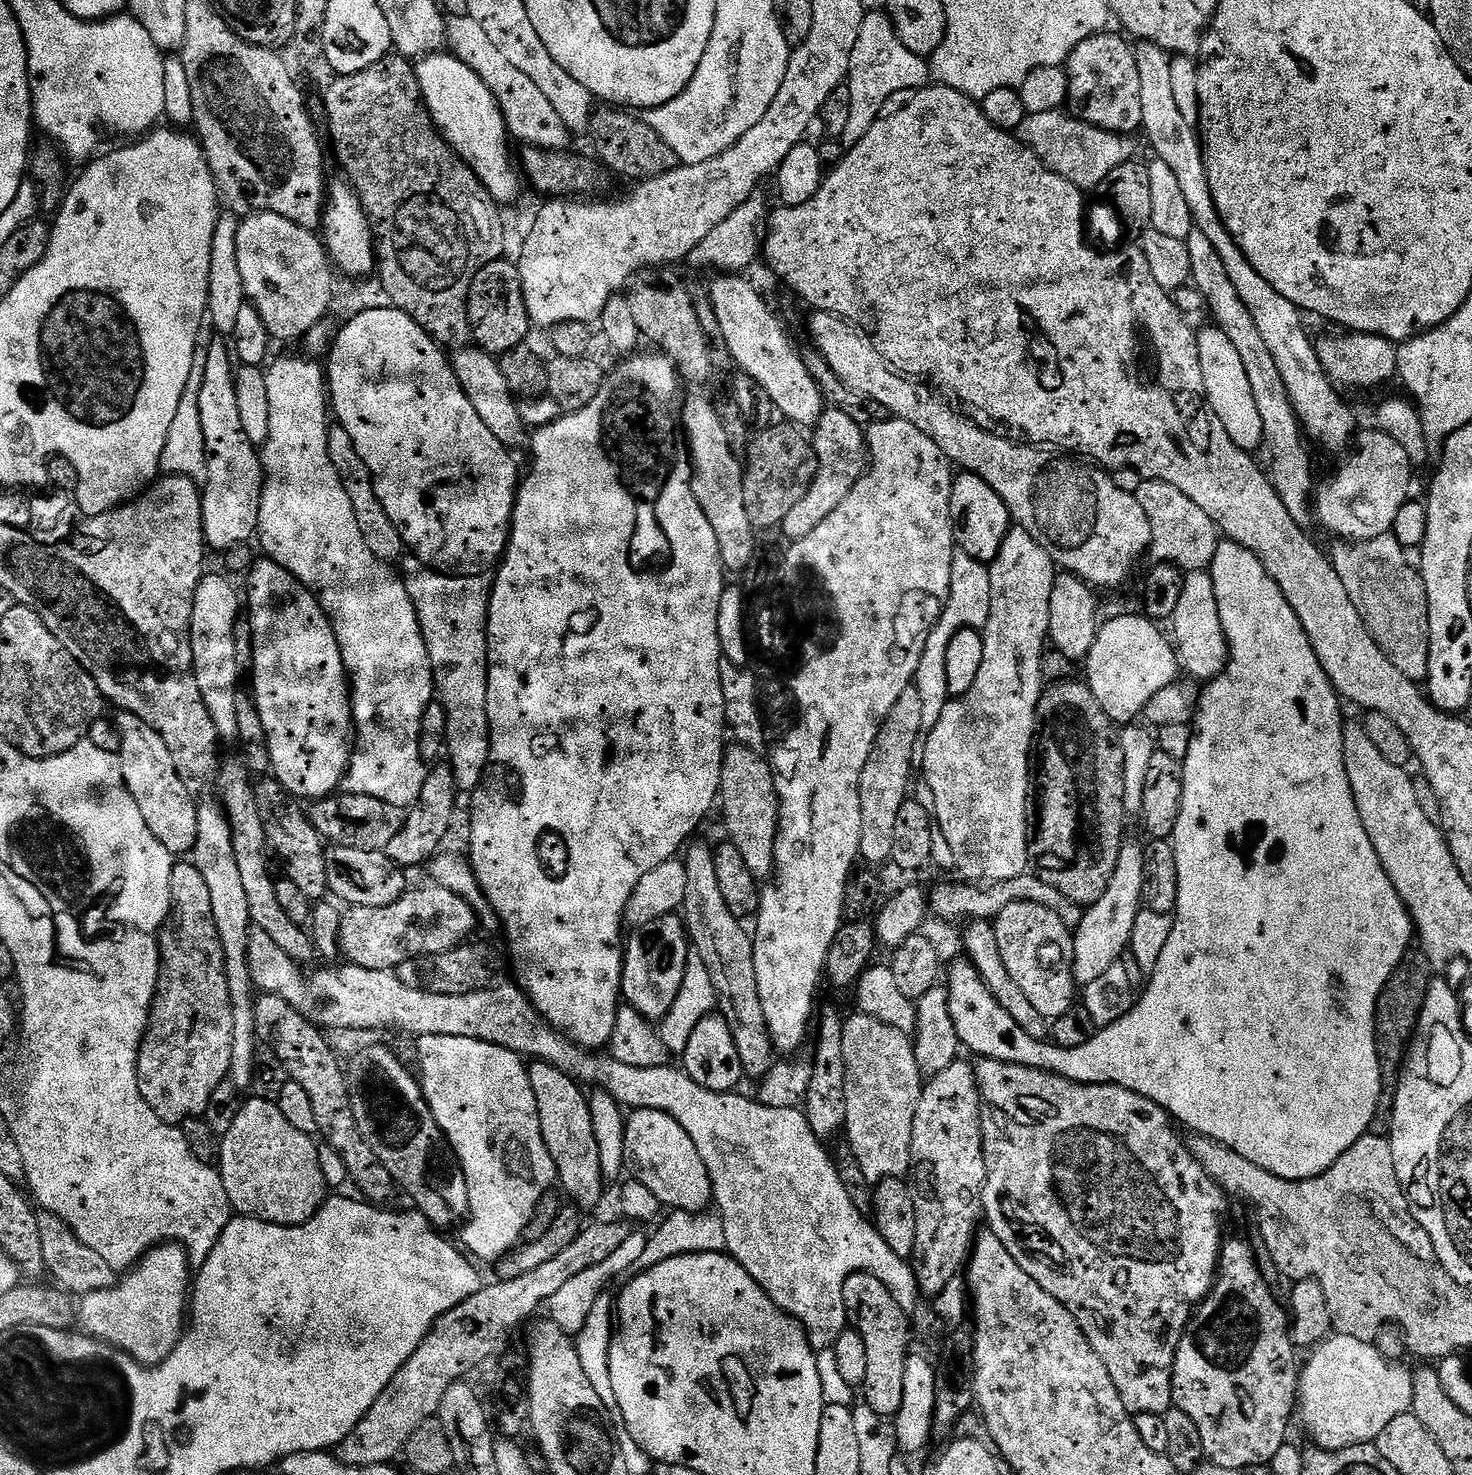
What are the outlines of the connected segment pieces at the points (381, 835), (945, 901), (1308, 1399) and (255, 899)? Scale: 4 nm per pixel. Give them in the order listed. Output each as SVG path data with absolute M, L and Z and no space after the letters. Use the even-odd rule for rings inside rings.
M333 794L323 797L311 805L310 815L314 830L329 845L355 846L358 850L383 852L390 846L398 830L408 817L407 811L394 802L382 802L382 798L370 798L366 794Z
M1031 871L1024 872L1018 878L999 880L997 884L985 883L983 886L976 882L956 880L948 880L945 884L938 885L936 889L931 889L930 912L933 917L936 915L944 920L964 920L963 922L974 920L992 922L998 914L1002 914L1002 910L1006 910L1006 906L1014 902L1038 902L1040 906L1054 910L1054 914L1058 914L1058 918L1062 918L1062 922L1066 922L1066 926L1073 930L1080 925L1084 917L1085 909L1081 904L1066 898L1066 894L1058 890L1058 886L1050 886L1050 882L1046 882L1039 874L1033 874Z
M1329 1335L1313 1351L1308 1365L1303 1365L1300 1373L1298 1389L1298 1420L1308 1427L1312 1435L1311 1443L1318 1448L1325 1448L1333 1452L1349 1448L1351 1444L1370 1444L1376 1441L1378 1434L1394 1422L1404 1412L1412 1407L1413 1373L1407 1372L1400 1362L1393 1362L1385 1358L1375 1343L1359 1340L1353 1336Z
M240 772L230 773L224 780L222 807L230 822L234 852L238 858L238 871L242 877L242 887L246 890L246 903L250 905L250 918L253 925L266 930L266 934L270 934L273 942L282 950L286 950L286 954L290 954L290 958L294 958L297 962L316 960L318 955L311 935L305 929L303 932L292 921L291 914L284 909L284 904L280 901L280 892L276 889L275 882L272 881L275 880L274 874L266 866L264 852L269 848L268 839L266 830L262 826L262 814L258 814L258 802L253 781L248 781Z

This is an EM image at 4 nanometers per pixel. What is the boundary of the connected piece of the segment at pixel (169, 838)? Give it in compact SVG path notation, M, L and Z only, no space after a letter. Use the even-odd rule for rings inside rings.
M117 711L114 719L122 734L122 746L118 753L123 768L124 784L130 790L134 802L138 802L138 810L142 810L142 818L146 818L146 826L150 826L150 834L166 846L173 854L191 853L199 836L198 800L192 797L188 789L189 781L180 775L174 762L174 754L170 754L170 746L142 718L129 712Z

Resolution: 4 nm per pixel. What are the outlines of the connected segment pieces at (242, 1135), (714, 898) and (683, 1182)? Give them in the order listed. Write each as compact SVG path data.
M249 1097L248 1102L245 1102L239 1107L237 1116L234 1118L234 1122L230 1130L224 1137L221 1137L220 1143L220 1158L218 1161L218 1171L220 1177L222 1178L223 1186L226 1189L226 1194L228 1199L230 1199L233 1211L237 1215L256 1217L260 1221L270 1222L276 1225L302 1225L309 1221L310 1218L319 1210L324 1201L328 1198L328 1187L325 1182L325 1175L322 1174L321 1162L320 1162L320 1152L319 1145L315 1142L313 1137L310 1137L302 1131L297 1130L294 1126L290 1125L282 1115L282 1110L279 1110L275 1101L258 1099L256 1097Z
M696 843L687 845L688 856L683 857L686 866L686 898L682 919L688 929L691 947L706 962L706 970L710 970L710 982L714 982L718 1012L733 1032L744 1075L748 1078L759 1078L772 1068L774 1049L766 1026L766 1014L762 1014L762 998L758 998L758 978L754 975L753 937L749 929L747 932L740 925L743 924L741 917L730 914L726 898L722 898L713 845Z
M638 1108L629 1111L626 1116L628 1125L626 1126L626 1150L624 1151L627 1163L633 1168L635 1179L642 1182L642 1186L647 1188L654 1194L654 1198L660 1200L661 1205L668 1210L700 1210L705 1206L713 1203L712 1183L710 1182L710 1174L706 1174L706 1162L702 1162L702 1154L698 1154L698 1146L694 1146L694 1138L690 1138L690 1134L686 1134L686 1130L682 1130L682 1126L670 1114L666 1114L662 1110L650 1110L649 1108Z

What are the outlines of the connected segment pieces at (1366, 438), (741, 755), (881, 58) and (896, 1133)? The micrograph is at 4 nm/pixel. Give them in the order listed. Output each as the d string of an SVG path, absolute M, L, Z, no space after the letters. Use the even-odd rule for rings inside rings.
M1361 431L1355 437L1354 447L1347 453L1348 460L1342 461L1336 473L1319 485L1314 496L1314 516L1318 524L1344 542L1389 535L1398 510L1410 500L1408 491L1412 488L1414 465L1406 450L1402 450L1390 434L1371 431Z
M733 743L724 754L719 799L722 801L722 808L724 804L727 839L738 846L746 866L756 879L767 881L776 866L776 835L780 829L780 799L776 793L769 757L763 751Z
M865 11L862 30L858 30L858 42L850 58L850 71L846 81L850 90L850 119L846 121L843 143L848 146L857 144L866 134L866 130L870 130L870 126L874 126L874 122L889 107L887 104L891 96L896 96L907 88L919 90L929 80L929 61L902 46L887 11Z
M863 1014L848 1016L844 1021L844 1041L842 1051L846 1053L846 1122L844 1128L848 1136L846 1142L851 1145L862 1166L862 1174L877 1185L882 1180L904 1178L912 1167L912 1131L914 1114L918 1110L922 1077L916 1061L916 1046L913 1037L907 1032L878 1022Z

